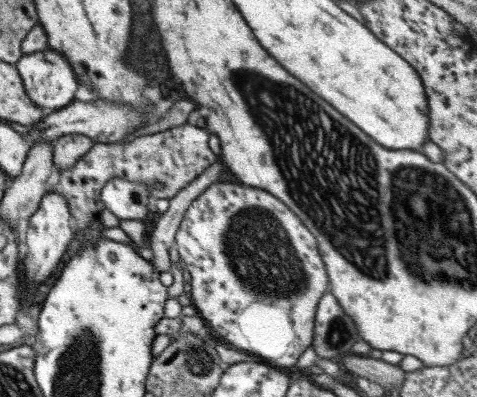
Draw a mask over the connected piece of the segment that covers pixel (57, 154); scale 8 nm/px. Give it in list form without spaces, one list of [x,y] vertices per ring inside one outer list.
[[[81,134],[61,135],[52,142],[52,162],[58,169],[71,169],[92,146],[93,140]]]

